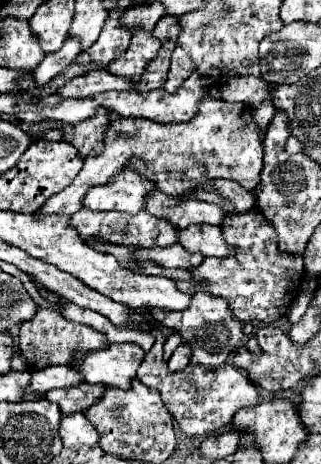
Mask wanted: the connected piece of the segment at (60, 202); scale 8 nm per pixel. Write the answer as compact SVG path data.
M204 98L198 104L198 116L194 116L192 122L158 124L146 122L144 118L116 118L110 122L106 132L102 154L90 154L74 182L66 190L50 196L40 212L72 216L82 208L86 192L94 186L106 184L126 166L130 158L134 168L156 182L158 190L168 196L180 196L186 190L196 190L200 184L214 178L232 178L246 190L254 190L263 168L263 146L252 108L244 102L232 104L226 100Z

